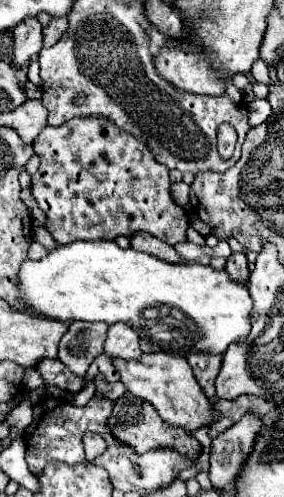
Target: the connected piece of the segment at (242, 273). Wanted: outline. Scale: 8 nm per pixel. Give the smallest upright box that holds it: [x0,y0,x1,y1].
[226,253,250,281]

